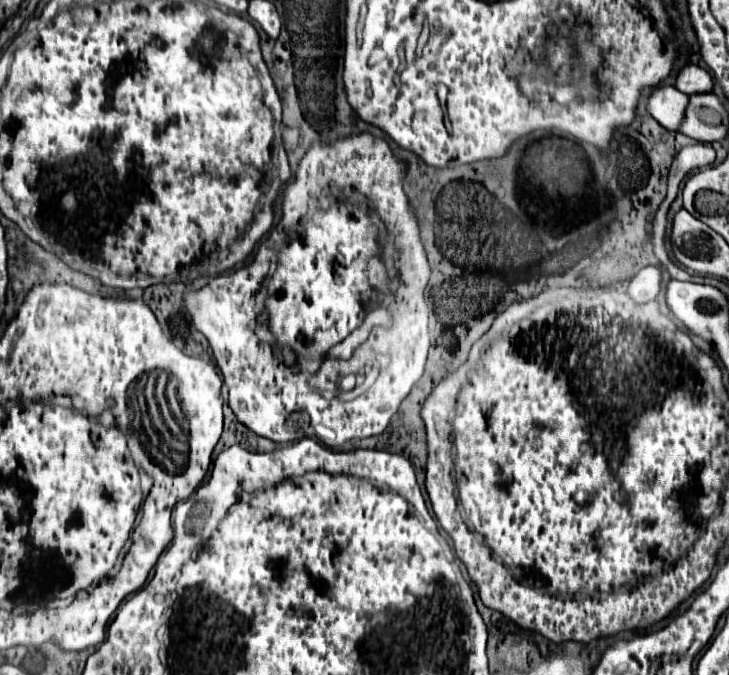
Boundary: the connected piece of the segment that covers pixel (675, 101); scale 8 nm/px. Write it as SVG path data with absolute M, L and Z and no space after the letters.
M670 85L654 87L646 101L648 113L662 127L666 127L670 131L678 131L678 125L684 117L686 105L688 105L688 95L680 93L676 87L670 87Z

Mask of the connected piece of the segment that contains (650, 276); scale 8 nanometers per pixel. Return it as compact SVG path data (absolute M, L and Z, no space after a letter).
M644 267L634 279L630 279L626 287L626 295L634 303L646 303L656 299L660 291L660 269L658 267Z

